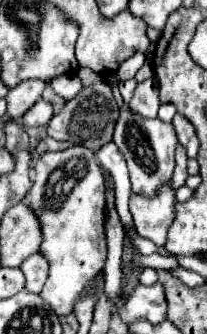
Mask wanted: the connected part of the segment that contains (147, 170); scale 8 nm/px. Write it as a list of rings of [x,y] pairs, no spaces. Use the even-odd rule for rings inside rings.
[[[123,109],[117,121],[117,127],[115,127],[113,141],[117,141],[115,145],[125,155],[133,193],[153,197],[153,193],[157,193],[157,189],[163,183],[171,181],[171,175],[175,169],[175,147],[177,147],[173,125],[163,123],[159,119],[141,119],[129,109]]]

